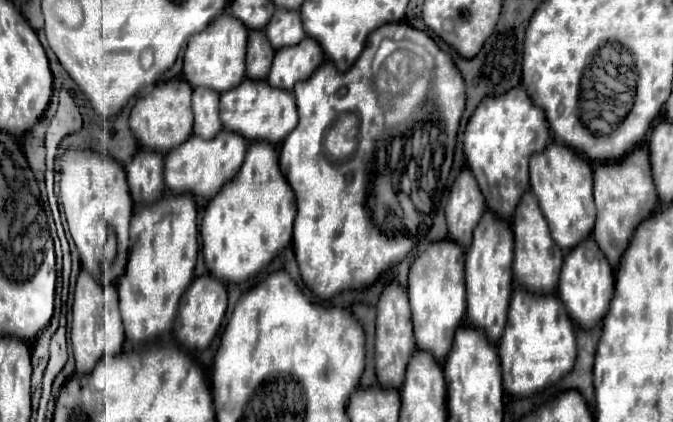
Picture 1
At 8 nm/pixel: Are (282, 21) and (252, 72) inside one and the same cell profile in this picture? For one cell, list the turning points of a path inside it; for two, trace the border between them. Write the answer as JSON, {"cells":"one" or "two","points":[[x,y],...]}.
{"cells":"two","points":[[264,29],[265,34],[269,39],[269,42],[273,45],[273,48],[276,51]]}

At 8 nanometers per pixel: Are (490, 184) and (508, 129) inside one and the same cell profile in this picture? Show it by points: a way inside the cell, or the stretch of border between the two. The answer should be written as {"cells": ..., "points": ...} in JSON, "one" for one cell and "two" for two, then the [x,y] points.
{"cells":"one","points":[[502,157]]}

